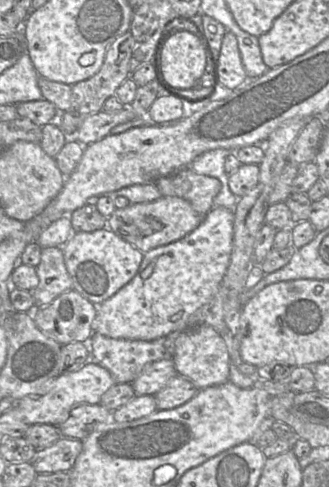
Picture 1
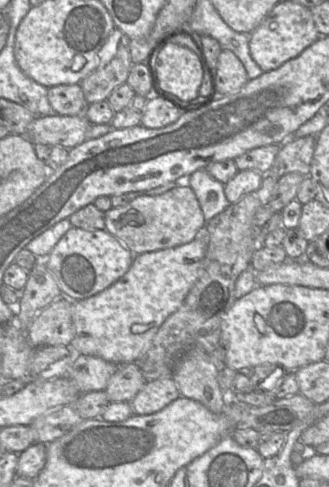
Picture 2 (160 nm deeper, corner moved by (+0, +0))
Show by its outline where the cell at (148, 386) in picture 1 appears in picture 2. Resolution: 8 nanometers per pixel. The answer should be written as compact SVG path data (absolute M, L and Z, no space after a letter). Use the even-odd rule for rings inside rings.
M135 363L118 365L108 381L105 392L110 402L130 402L146 384L142 371Z

